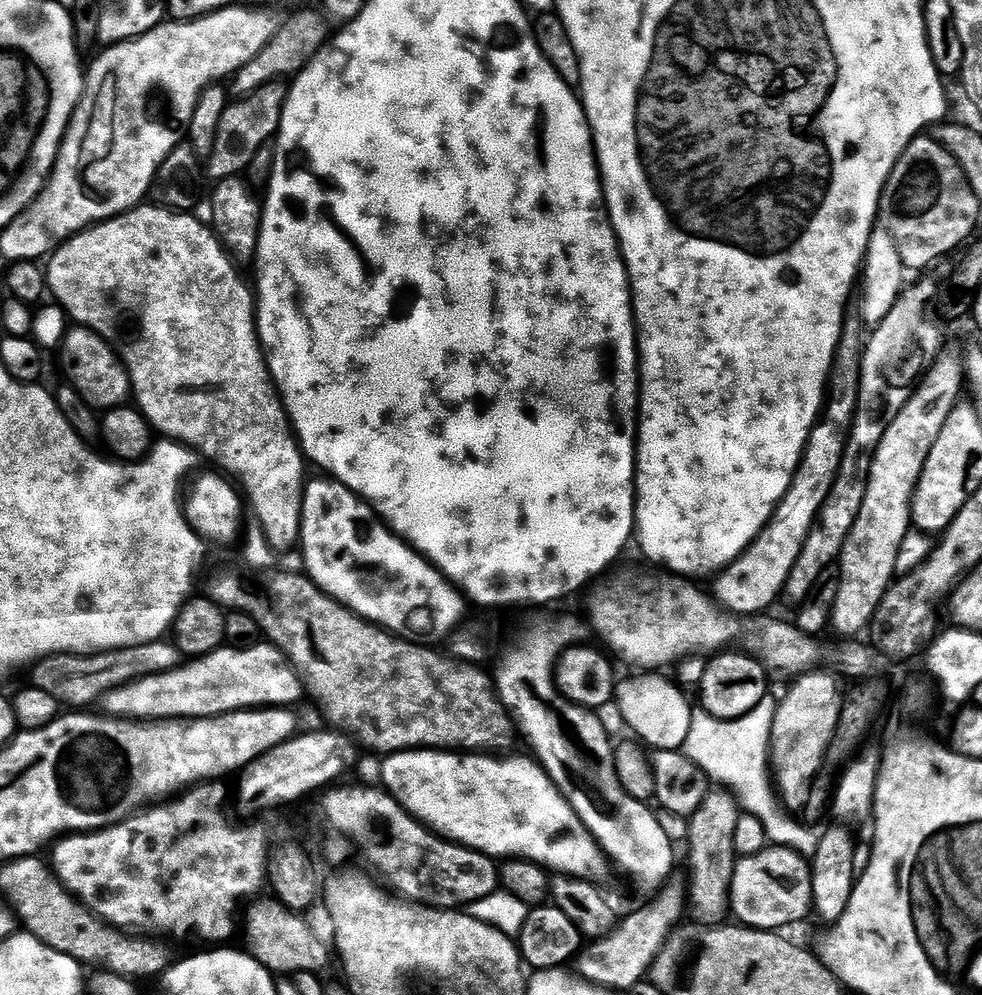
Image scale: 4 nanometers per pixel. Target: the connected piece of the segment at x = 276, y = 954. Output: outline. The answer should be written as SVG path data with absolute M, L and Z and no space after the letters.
M275 898L267 899L261 899L261 904L248 916L247 951L267 972L280 978L292 978L298 972L323 973L323 968L328 964L328 948L323 938L304 921L303 915L292 912Z

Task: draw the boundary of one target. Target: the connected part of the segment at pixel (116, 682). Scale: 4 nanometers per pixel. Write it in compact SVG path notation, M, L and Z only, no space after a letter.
M161 638L133 648L119 648L113 652L96 652L92 656L74 656L57 654L45 656L31 665L31 683L38 690L46 690L61 705L73 704L73 709L80 710L83 704L90 704L102 698L105 693L112 692L133 680L141 680L147 676L156 676L159 672L173 672L181 667L182 653L175 643Z

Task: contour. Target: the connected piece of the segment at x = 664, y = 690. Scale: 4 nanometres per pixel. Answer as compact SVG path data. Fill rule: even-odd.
M648 674L646 678L638 678L619 685L616 703L622 710L625 725L637 739L646 746L652 746L655 751L683 749L691 730L691 716L693 707L690 706L679 688L670 681L662 680L661 675ZM647 743L647 744L646 744Z

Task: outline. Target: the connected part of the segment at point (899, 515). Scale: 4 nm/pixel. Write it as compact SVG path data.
M940 354L923 382L924 385L901 406L900 413L891 417L887 430L876 443L866 497L840 552L840 582L830 626L844 640L859 637L856 635L871 625L887 599L897 573L900 547L912 528L912 496L926 458L930 458L930 450L934 450L934 442L938 442L946 418L958 407L960 391L966 388L965 361L959 355Z

